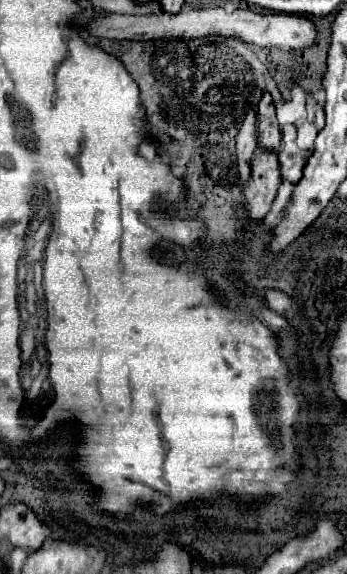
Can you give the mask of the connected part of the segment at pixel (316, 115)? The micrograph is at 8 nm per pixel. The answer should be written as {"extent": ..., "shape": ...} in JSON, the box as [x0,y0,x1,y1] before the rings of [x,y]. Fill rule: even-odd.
{"extent":[306,93,324,129],"shape":[[[306,93],[306,111],[308,111],[308,121],[314,123],[318,129],[324,125],[324,107],[312,97],[312,93]]]}

